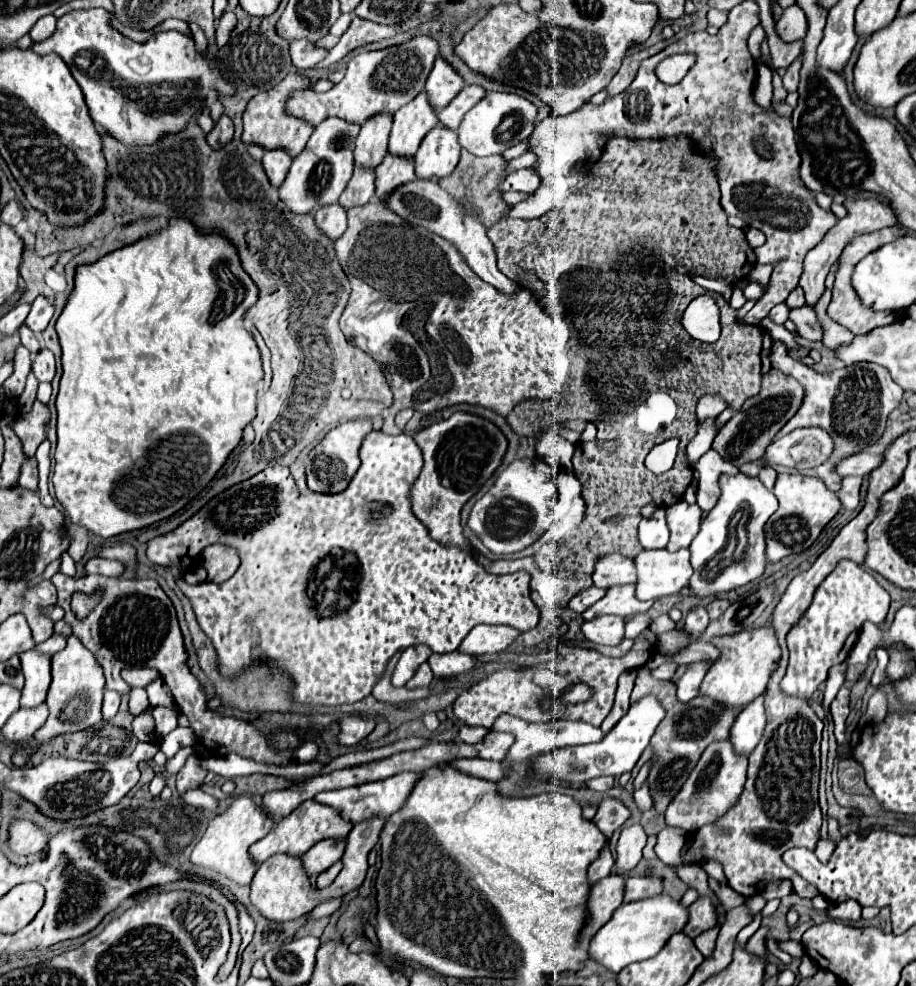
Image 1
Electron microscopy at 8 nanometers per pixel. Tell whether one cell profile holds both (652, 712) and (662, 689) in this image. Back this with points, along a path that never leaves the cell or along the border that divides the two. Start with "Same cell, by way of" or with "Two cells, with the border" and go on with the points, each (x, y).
Two cells, with the border (631, 702), (637, 702), (637, 699), (643, 698), (645, 695), (654, 695), (665, 708), (666, 717), (660, 722), (656, 733), (652, 736), (650, 745)

